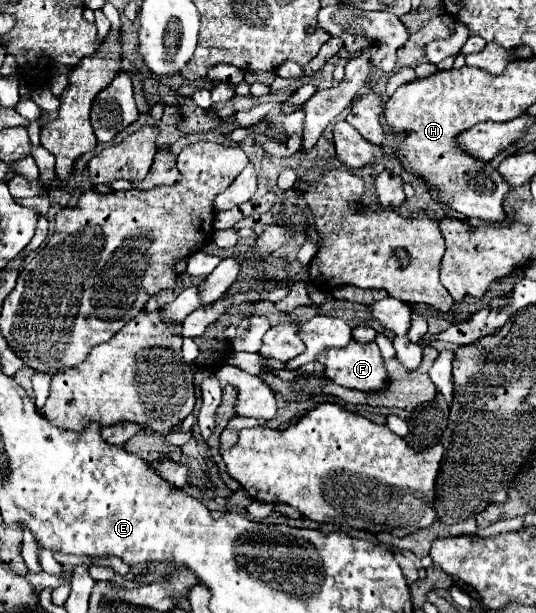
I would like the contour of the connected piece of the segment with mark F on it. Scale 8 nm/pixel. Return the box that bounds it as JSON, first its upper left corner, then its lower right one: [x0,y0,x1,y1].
[315,340,389,392]

